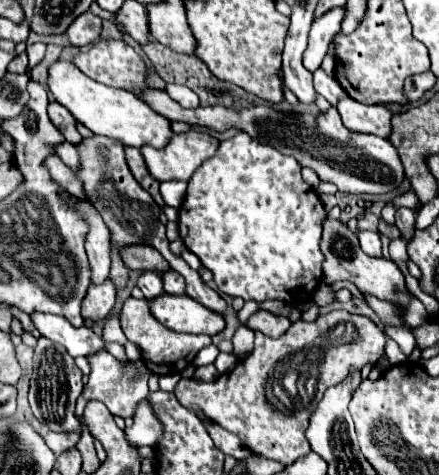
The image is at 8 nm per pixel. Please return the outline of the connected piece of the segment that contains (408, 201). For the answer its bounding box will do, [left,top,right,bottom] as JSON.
[393,190,419,209]

